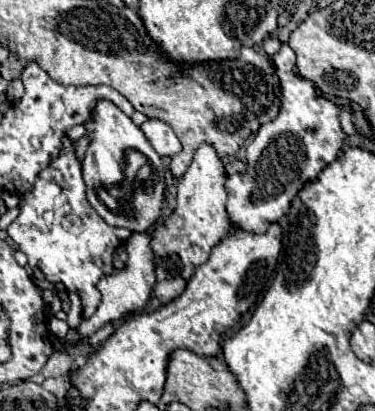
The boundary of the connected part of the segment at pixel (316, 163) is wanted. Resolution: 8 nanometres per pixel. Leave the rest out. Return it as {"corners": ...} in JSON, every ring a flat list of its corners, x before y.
{"corners":[[282,44,280,52,272,56,276,74,282,86,282,110,276,120,264,124,256,138,246,148,246,172,226,176,228,202,226,210,232,222,232,230,266,232,266,228,278,222,290,208,292,198,306,180,314,180,318,172,336,160,338,150,344,144,346,134,340,128,338,108,312,90,310,80,296,72,296,54,288,44]]}

